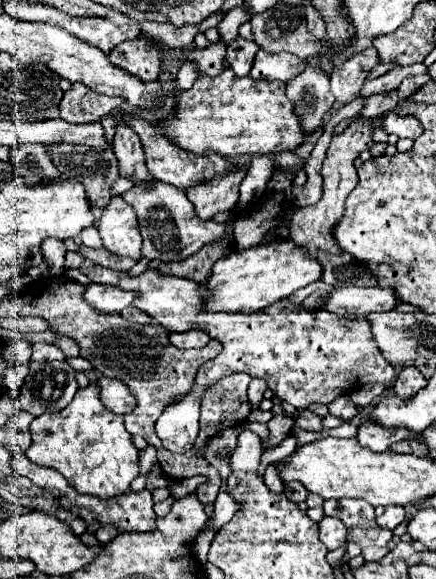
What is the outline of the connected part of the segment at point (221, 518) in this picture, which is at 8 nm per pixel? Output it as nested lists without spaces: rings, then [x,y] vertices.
[[[225,491],[219,493],[217,501],[215,501],[215,515],[213,519],[207,521],[207,527],[215,527],[215,529],[221,529],[227,521],[231,521],[231,517],[239,511],[239,503]]]

